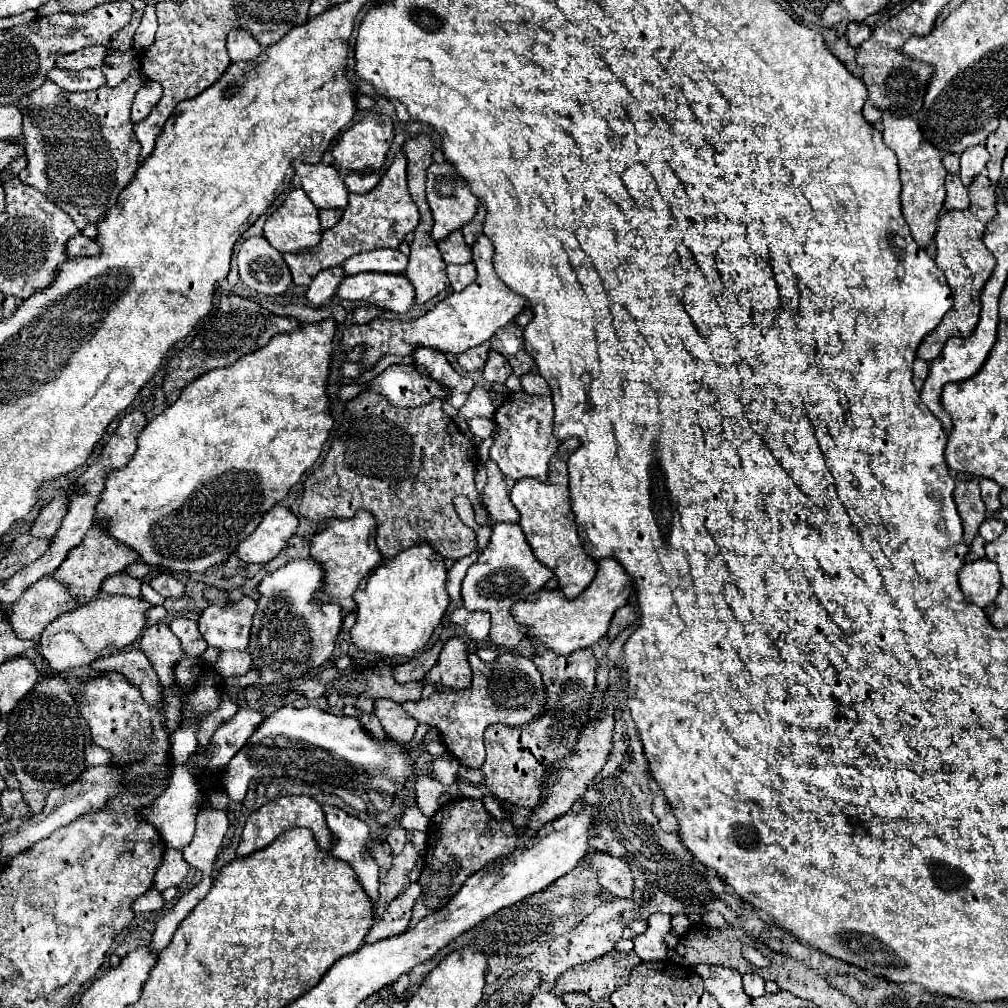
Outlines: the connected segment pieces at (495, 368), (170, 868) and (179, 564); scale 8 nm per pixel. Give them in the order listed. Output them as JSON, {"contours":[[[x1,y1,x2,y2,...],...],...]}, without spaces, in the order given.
{"contours":[[[489,350,487,362,483,366,483,378,487,382,505,382,509,378,509,374,511,374,511,366,509,366,507,358,495,350]],[[165,850,161,858,161,866,155,872,153,888,167,890,169,886,179,886,181,880,187,876,189,864,185,862,183,854,179,850]],[[331,318,317,322,317,324,307,324,307,326,293,330,293,332,285,332,281,336,275,336,265,348,243,356,233,366,207,372,207,374,199,376,197,380,193,380,193,384,189,384,185,388,185,392,181,392,179,400,173,406,169,406,165,412,155,416,145,426,145,430,137,438,137,450,131,456,129,464,125,468,109,472,109,476,105,478,105,486,99,494,99,502,95,506,95,520,93,522,99,524,101,528,105,528,105,534,109,538,135,550,139,554,139,558,153,568,177,570,177,572,205,572,207,568,211,568,215,564,227,562,229,556,235,554,237,546,263,520,263,514,267,512,267,508,273,508,279,500,283,500,285,494,289,492,289,488,301,480,303,472,309,470,315,464,315,460,319,458,319,454,323,452,323,444,325,444,329,430,333,426,333,420,327,410,329,400,327,400,327,392,325,392,333,336,335,336,335,320,331,320]]]}

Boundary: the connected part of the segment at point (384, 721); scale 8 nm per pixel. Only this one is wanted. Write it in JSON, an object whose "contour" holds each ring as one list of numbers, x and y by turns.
{"contour":[[377,698,375,702,375,710,373,714,379,718,383,730,397,742,405,744,411,742,415,736,415,728,417,728,417,720,413,720,401,704,393,704,387,698]]}

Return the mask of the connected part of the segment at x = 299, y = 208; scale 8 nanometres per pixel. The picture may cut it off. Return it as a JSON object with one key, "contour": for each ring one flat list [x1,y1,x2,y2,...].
{"contour":[[301,188,291,190,287,200,267,218,265,238,279,252,299,252,321,242,319,210]]}

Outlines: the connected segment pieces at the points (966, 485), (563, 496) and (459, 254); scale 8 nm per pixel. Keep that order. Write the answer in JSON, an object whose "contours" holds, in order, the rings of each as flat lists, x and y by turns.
{"contours":[[[967,480,959,482,955,492,953,492,959,516,963,520,963,530,965,530,965,544,969,546,971,540,977,536,981,522,987,518,985,516,985,504,979,494,979,480]],[[577,438,563,440,559,444,557,452,553,454,551,462,549,462,549,476,547,476,547,480,545,482,537,482,537,480,523,478,523,480,515,482,515,486,513,486,511,494,509,494,513,506,521,514,519,526,523,528,527,544,531,546,533,554,537,556,537,560,553,572,553,576,557,578,557,590,563,592,565,598,569,598,569,600,577,598,577,594,587,588,587,584,595,578,595,570,597,570,597,562,591,560,583,552,583,546,581,546,579,536,577,536,575,516,573,516,571,506,569,506,567,458,577,448,579,448,579,440]],[[461,230,451,232,447,238,439,240,437,246,447,264,467,264,471,260,471,248,465,244]]]}

